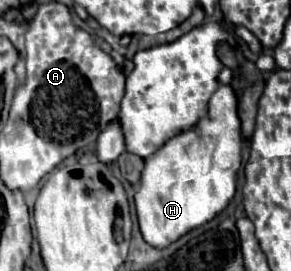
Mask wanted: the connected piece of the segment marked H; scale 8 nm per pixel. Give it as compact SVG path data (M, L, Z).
M220 85L210 97L208 109L210 113L192 129L178 133L160 151L146 157L134 201L140 231L154 247L166 247L190 229L214 219L236 193L236 171L242 163L242 129L234 89Z

